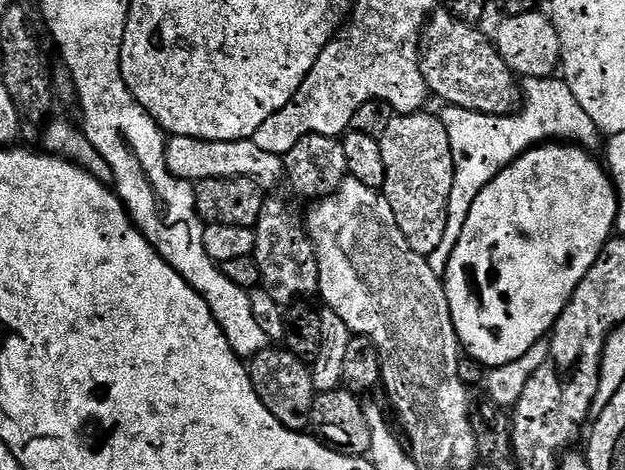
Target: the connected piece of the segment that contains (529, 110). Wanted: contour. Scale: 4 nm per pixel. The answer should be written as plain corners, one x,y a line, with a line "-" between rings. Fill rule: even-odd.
564,78
526,79
523,84
523,107
507,116
492,116
452,106
442,109
439,115
447,126
447,138
451,138
451,154
455,162
449,221
440,251
445,258
453,253
453,247
459,242
467,214
477,195
511,162
546,142
568,142
586,150
597,150
593,148
599,147
603,141
599,126
595,126
595,122
591,122
591,114
579,106

